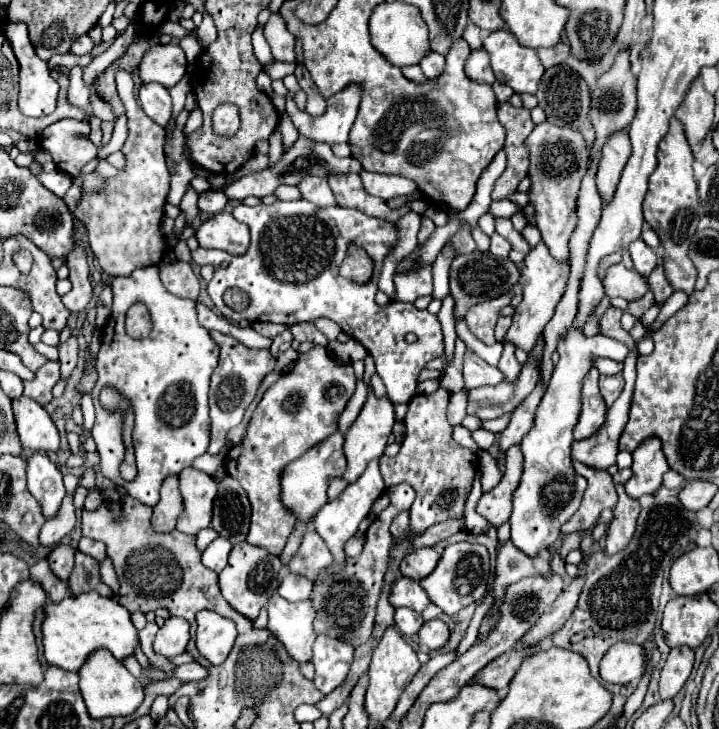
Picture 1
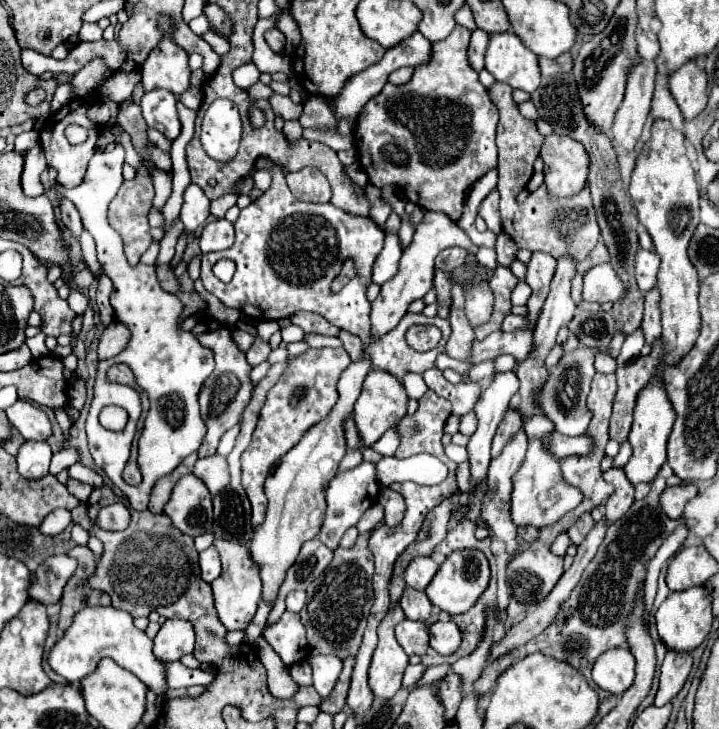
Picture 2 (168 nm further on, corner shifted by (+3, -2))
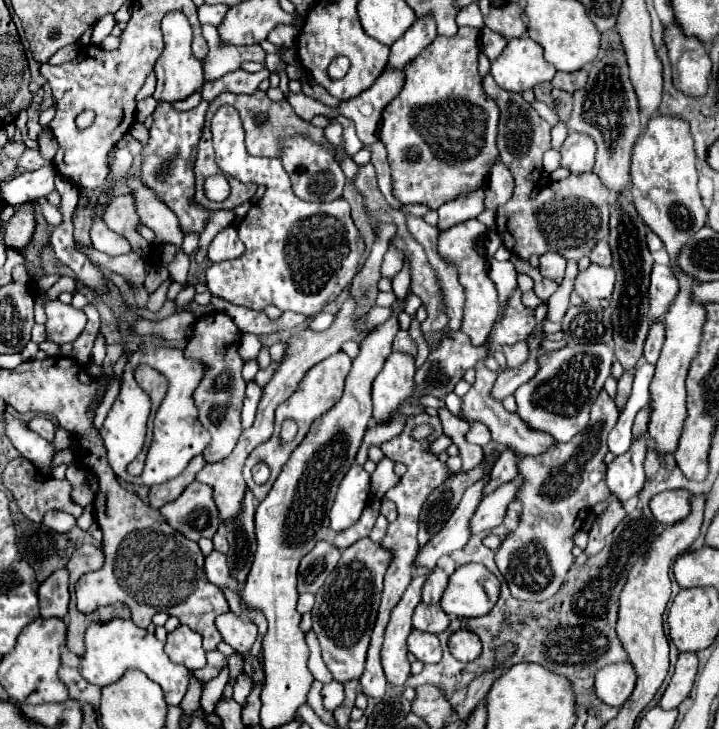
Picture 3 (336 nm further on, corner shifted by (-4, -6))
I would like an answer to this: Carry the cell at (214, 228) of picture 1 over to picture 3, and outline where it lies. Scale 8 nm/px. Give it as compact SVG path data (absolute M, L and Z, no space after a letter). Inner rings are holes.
M226 227L224 231L220 231L214 241L210 243L208 249L208 259L212 263L220 263L220 261L228 261L228 259L236 259L244 253L244 243L238 237L238 231L234 227Z

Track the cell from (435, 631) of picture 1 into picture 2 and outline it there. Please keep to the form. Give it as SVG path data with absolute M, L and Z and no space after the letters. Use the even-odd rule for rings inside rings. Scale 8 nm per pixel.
M447 621L447 623L433 623L429 625L429 645L441 653L441 655L451 655L453 651L457 651L461 643L461 631L457 629L455 623Z

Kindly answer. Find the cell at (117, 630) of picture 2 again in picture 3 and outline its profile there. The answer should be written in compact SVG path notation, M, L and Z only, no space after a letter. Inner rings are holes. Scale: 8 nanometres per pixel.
M112 619L102 625L92 625L86 631L86 653L80 659L80 673L86 681L106 687L116 683L128 669L138 669L146 673L152 681L156 681L164 689L164 697L168 705L178 705L186 695L190 683L190 671L184 665L176 665L164 653L164 643L160 643L154 633L140 629L134 621Z

